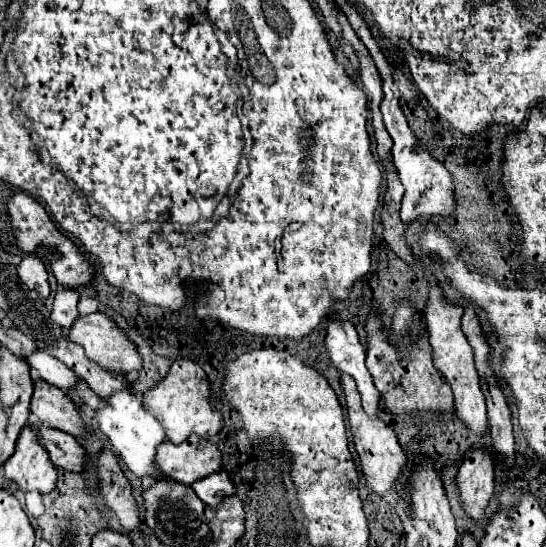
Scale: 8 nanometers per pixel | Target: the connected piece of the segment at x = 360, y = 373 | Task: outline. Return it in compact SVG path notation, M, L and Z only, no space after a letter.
M331 320L327 326L325 346L335 368L355 378L363 408L367 410L367 414L375 416L379 404L379 390L375 388L373 378L365 366L365 348L357 338L355 326L349 320Z

